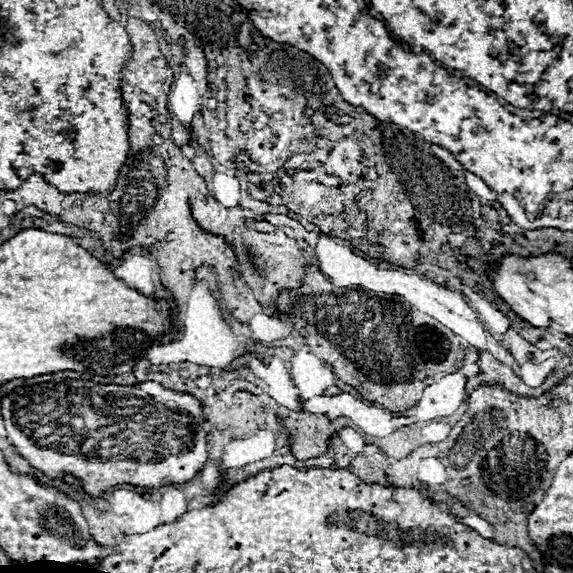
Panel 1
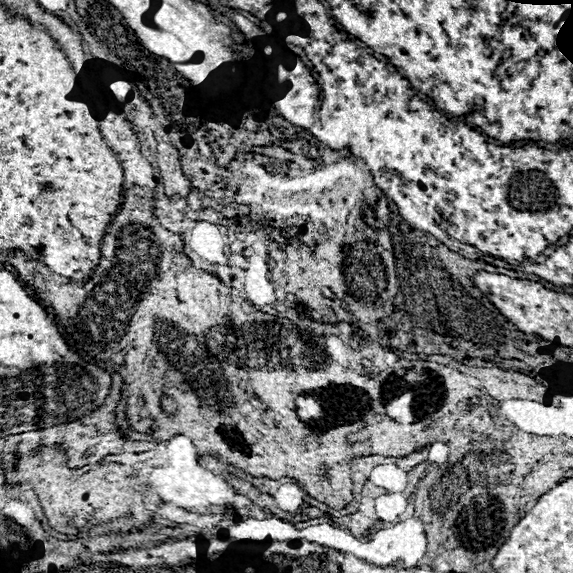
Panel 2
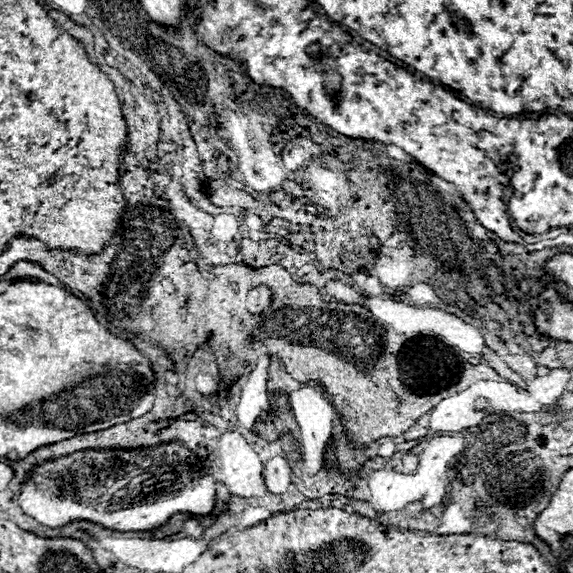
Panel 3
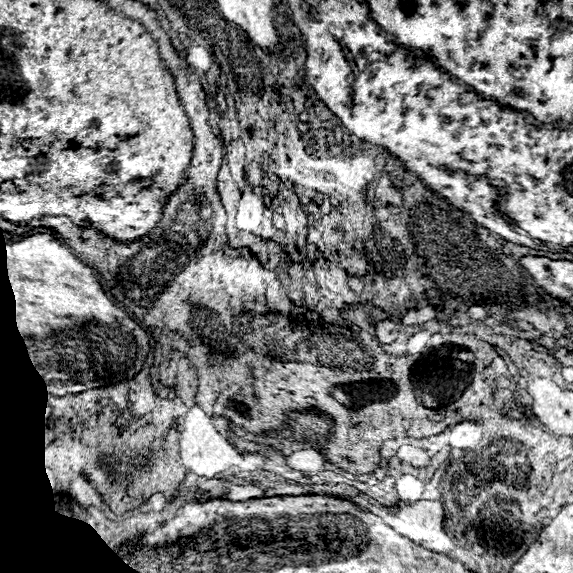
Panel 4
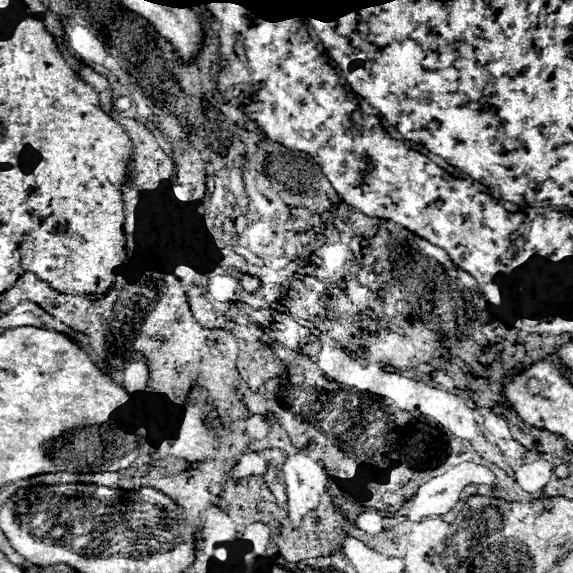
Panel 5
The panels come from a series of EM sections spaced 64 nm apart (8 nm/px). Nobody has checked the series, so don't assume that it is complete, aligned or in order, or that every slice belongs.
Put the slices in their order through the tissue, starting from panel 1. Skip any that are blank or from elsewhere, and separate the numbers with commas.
1, 5, 3, 4, 2

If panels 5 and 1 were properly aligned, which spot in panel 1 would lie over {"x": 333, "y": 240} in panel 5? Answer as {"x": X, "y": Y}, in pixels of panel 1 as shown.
{"x": 338, "y": 140}

